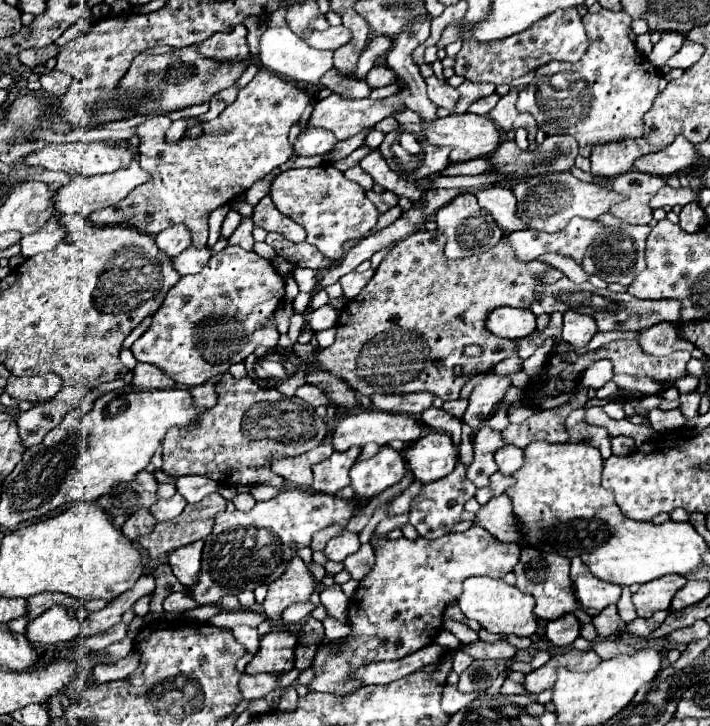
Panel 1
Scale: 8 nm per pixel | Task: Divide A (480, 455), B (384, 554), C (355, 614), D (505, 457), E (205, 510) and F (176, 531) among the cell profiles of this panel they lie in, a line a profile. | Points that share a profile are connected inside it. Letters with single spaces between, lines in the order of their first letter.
A
B C
D
E F

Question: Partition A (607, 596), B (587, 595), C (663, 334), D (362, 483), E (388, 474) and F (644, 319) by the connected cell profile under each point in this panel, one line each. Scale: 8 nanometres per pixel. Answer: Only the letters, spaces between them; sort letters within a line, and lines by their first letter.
A B
C
D E
F

